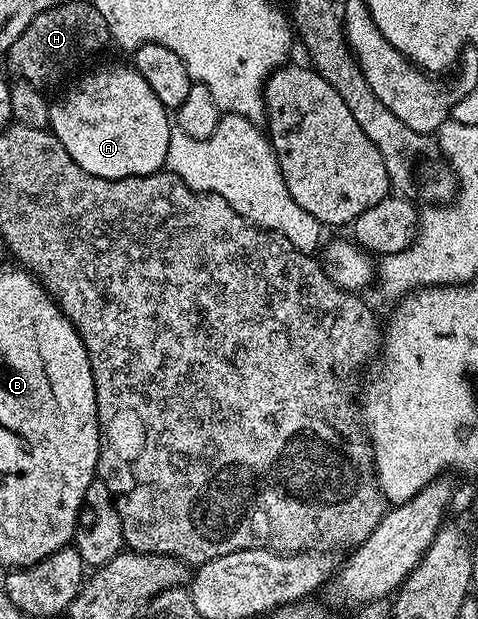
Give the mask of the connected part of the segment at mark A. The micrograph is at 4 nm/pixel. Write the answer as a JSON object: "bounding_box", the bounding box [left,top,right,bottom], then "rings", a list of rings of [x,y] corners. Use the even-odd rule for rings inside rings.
{"bounding_box":[49,65,173,178],"rings":[[[135,65],[104,66],[93,74],[84,74],[73,90],[68,90],[57,102],[49,105],[52,134],[70,152],[70,156],[86,172],[99,178],[137,178],[154,174],[165,169],[166,148],[170,148],[170,132],[173,123],[169,111],[164,109],[162,100],[154,96],[150,84],[142,80]]]}

